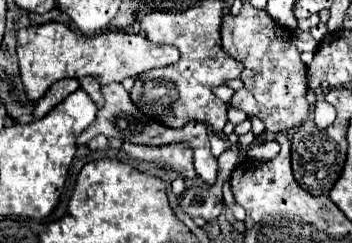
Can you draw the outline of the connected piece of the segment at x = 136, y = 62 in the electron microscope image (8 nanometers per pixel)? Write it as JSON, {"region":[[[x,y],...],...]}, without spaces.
{"region":[[[44,23],[18,31],[18,59],[26,95],[28,99],[38,101],[48,91],[48,87],[60,79],[82,79],[92,75],[100,81],[100,85],[114,81],[120,83],[126,77],[138,77],[148,69],[172,65],[180,59],[180,53],[174,45],[156,45],[140,33],[108,31],[100,35],[82,35],[64,23]]]}

